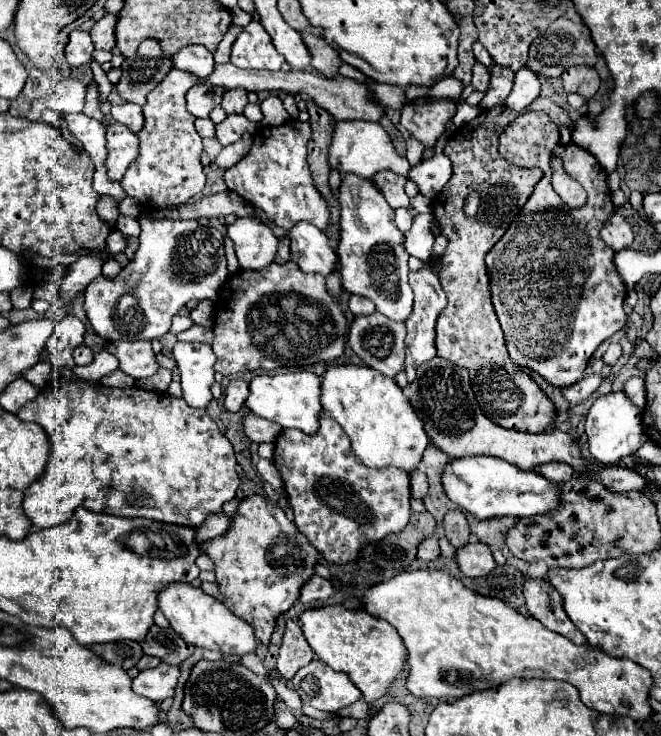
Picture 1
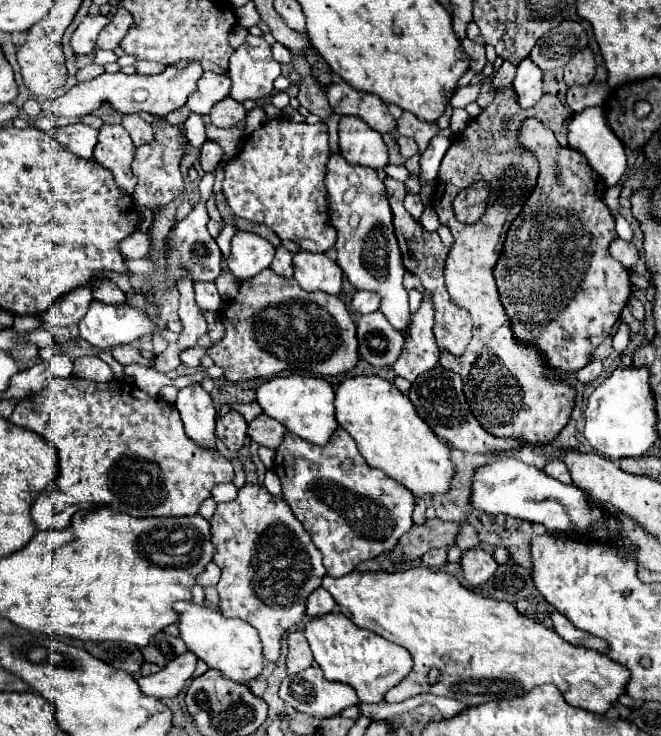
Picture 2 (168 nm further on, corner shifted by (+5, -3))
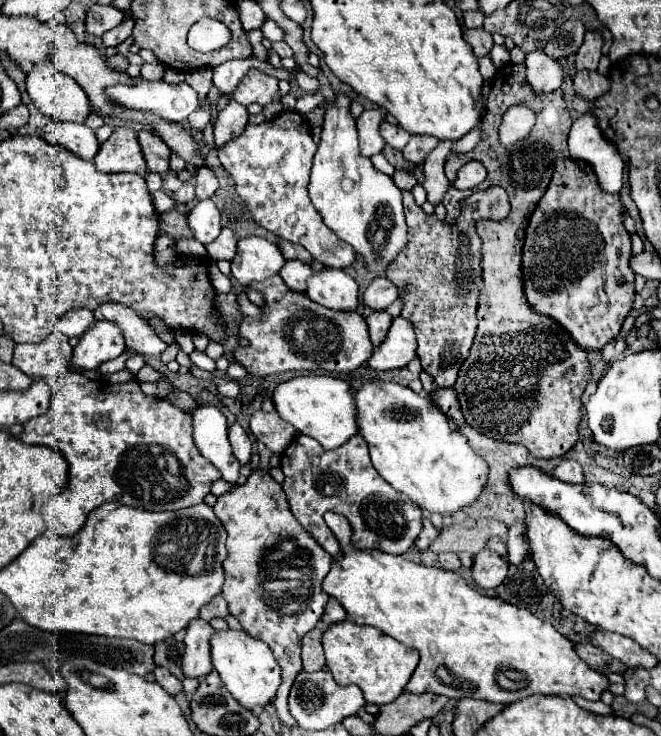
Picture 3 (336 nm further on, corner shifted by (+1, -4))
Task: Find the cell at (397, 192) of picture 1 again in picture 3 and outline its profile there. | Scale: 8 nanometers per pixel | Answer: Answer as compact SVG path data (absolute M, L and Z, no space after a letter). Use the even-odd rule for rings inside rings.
M404 192L404 214L408 222L408 244L398 252L398 258L386 266L386 276L396 284L404 300L402 318L412 322L418 338L418 358L424 372L428 372L440 388L454 386L458 370L468 356L476 334L476 308L478 296L482 290L482 240L474 228L460 228L458 224L450 226L444 220L438 220L436 214L426 214L416 202L412 192Z

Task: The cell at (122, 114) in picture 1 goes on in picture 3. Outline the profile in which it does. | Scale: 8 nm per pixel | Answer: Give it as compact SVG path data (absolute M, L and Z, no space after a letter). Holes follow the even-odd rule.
M150 130L138 132L138 140L142 146L142 154L144 154L148 170L166 174L170 170L170 150L166 150L166 144L160 138L154 138Z

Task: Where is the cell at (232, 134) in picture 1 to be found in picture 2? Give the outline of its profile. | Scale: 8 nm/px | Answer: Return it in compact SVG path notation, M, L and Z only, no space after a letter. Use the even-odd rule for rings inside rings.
M208 139L208 141L202 145L200 167L202 167L204 171L212 171L212 169L220 163L220 159L222 159L222 157L224 157L224 149L222 149L216 141Z

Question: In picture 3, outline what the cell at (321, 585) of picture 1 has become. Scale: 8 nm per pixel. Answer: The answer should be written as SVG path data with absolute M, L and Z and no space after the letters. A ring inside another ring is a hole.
M330 598L328 606L326 606L326 612L322 616L322 624L324 626L332 626L332 624L336 624L340 620L346 620L346 610L334 598Z

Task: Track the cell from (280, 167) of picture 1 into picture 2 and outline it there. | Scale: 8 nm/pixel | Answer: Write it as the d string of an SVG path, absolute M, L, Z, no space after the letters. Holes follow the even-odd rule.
M284 117L264 123L258 131L246 137L242 151L226 165L222 193L234 215L248 219L252 223L264 223L280 239L290 239L308 251L326 253L336 243L336 229L328 223L330 215L326 213L326 163L330 157L328 133L324 123L308 125L294 123Z

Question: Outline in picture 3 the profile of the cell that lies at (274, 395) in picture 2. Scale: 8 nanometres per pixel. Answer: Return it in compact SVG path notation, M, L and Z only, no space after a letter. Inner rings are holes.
M296 376L288 382L282 382L274 390L272 400L276 412L286 422L290 422L300 434L318 440L324 450L336 450L346 444L354 434L358 434L358 410L352 388L346 380L332 376Z

